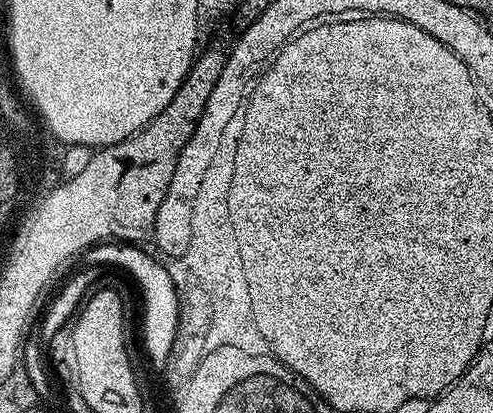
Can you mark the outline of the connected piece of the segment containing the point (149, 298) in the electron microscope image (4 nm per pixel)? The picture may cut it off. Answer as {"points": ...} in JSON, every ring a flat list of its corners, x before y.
{"points":[[117,242,110,243,108,247,94,246,84,253,83,260,86,260,84,263,89,266,100,266,99,264,105,264,110,260,111,263,126,268,137,279,137,284,141,287,141,296,145,299,145,317,141,320,141,336,145,339,145,352,155,367,164,369,169,363,171,346,175,342,179,322,181,307,177,301,177,287,169,277,168,267,160,259,152,260,137,248,140,247,122,246]]}

